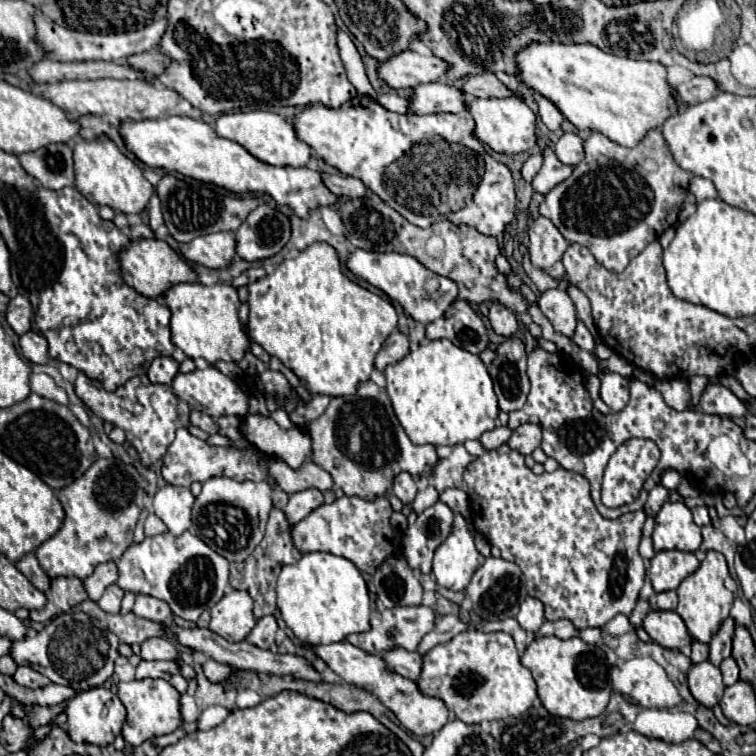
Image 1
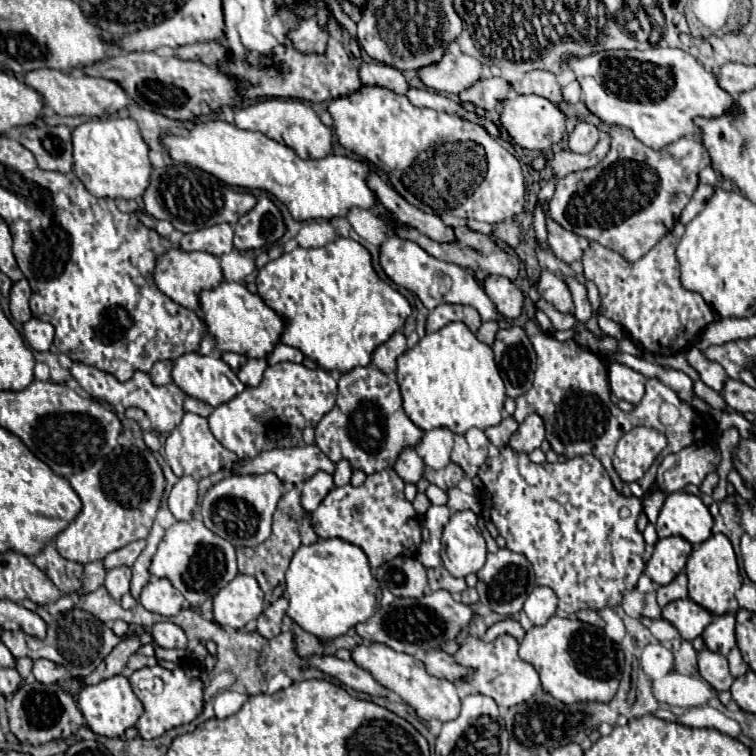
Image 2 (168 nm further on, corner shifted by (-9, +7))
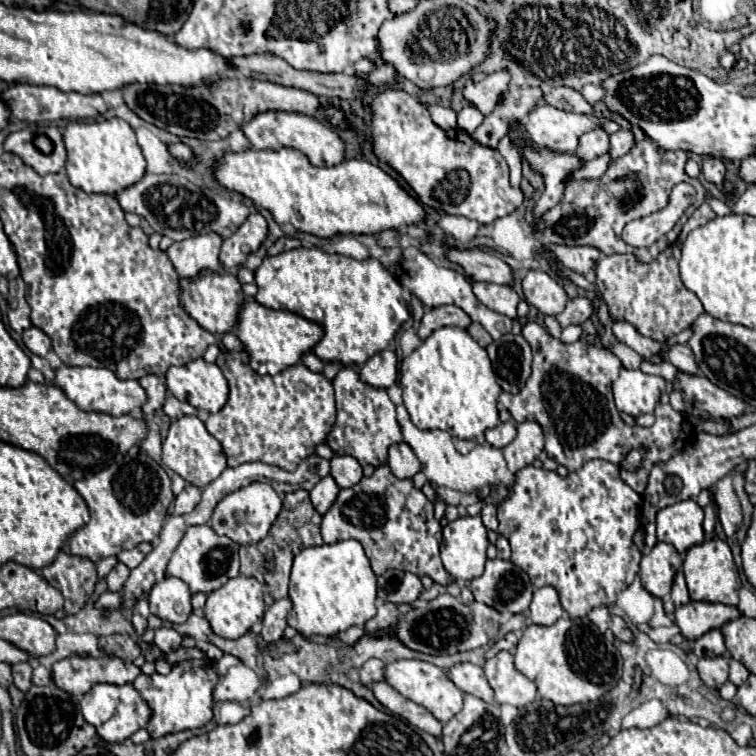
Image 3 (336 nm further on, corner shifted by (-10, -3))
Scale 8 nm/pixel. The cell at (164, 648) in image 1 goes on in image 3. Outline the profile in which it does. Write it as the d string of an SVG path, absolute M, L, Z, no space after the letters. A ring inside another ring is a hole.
M158 628L154 632L154 640L152 640L152 644L158 646L166 654L172 650L178 650L180 642L182 642L182 636L174 628Z

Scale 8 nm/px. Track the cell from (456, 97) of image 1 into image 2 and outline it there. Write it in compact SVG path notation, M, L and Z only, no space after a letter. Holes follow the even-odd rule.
M489 78L489 80L477 80L473 88L465 88L465 92L459 92L461 102L469 102L477 108L483 108L487 112L493 112L497 104L509 94L509 82L503 78Z

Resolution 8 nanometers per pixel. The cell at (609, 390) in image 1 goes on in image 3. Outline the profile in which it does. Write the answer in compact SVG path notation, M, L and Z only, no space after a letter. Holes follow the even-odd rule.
M622 368L620 376L612 384L616 408L630 416L654 412L666 388L668 386L664 378L644 374L642 370L628 370L628 368Z

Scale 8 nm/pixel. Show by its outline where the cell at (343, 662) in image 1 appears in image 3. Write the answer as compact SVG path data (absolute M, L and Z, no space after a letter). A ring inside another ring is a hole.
M398 660L386 666L386 676L388 684L396 688L404 698L422 704L426 710L430 710L440 722L448 722L454 714L462 710L462 692L446 678L446 672L438 668L432 662L422 662L422 660Z

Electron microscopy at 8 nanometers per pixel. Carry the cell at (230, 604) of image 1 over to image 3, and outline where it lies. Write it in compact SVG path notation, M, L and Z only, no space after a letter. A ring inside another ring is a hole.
M240 574L236 578L230 578L230 582L226 582L224 586L220 586L218 590L208 594L206 606L204 606L204 616L218 636L240 638L242 634L246 634L252 628L254 622L262 620L264 610L266 610L266 604L262 600L262 584L256 578Z

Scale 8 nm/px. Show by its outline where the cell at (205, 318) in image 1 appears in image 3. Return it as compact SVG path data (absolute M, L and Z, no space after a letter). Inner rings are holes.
M248 300L240 308L236 336L244 342L244 350L250 354L250 364L258 374L278 374L286 370L286 366L294 366L300 358L314 350L314 346L322 340L324 330L318 322L306 320L288 310L272 310L254 300Z

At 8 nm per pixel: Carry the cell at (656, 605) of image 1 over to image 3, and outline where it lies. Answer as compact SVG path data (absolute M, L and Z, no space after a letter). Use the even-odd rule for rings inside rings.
M678 570L676 576L674 576L674 586L672 586L672 592L668 596L662 598L664 600L664 610L668 616L674 616L674 612L688 604L690 602L690 596L688 596L688 588L686 588L686 582L684 582L684 574Z

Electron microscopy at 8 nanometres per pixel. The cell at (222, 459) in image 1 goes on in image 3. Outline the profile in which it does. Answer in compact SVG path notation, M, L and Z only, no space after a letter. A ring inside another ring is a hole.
M182 416L170 424L168 436L162 442L162 462L198 488L210 484L226 468L226 456L220 442L206 430L204 422L198 416Z

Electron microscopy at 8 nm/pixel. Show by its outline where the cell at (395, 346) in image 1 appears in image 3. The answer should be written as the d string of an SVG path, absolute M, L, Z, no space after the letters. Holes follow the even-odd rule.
M382 350L370 356L364 366L360 366L360 380L372 388L390 388L398 378L396 354L392 350Z

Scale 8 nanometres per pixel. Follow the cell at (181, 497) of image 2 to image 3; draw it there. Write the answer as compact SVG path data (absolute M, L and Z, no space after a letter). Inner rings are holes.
M186 486L174 500L174 512L176 514L188 514L190 510L196 508L196 504L200 502L200 488L196 486Z

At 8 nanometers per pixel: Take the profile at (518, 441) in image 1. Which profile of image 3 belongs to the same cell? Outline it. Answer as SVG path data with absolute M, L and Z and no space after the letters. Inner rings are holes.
M536 422L518 424L516 438L502 448L510 472L518 472L524 466L530 466L540 452L544 450L544 434Z

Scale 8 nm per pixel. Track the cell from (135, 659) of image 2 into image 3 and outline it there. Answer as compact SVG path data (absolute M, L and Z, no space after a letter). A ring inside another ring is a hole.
M68 656L52 666L54 684L68 694L82 696L94 684L108 682L108 684L128 684L140 674L140 668L134 662L120 660L116 656Z

